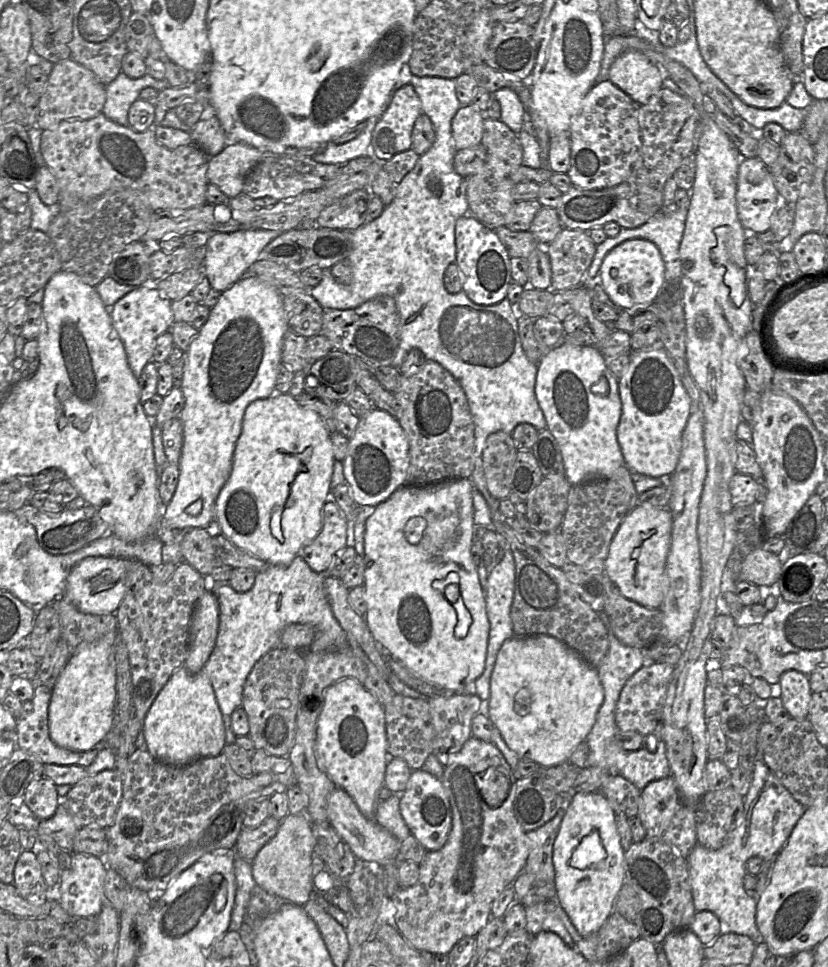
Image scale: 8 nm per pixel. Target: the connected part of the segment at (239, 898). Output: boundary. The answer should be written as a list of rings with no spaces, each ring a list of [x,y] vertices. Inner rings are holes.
[[[235,855],[235,902],[228,931],[238,931],[243,923],[250,895],[256,883],[252,875],[252,865]]]

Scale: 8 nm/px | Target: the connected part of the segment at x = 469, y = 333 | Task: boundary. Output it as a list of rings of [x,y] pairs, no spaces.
[[[407,63],[401,64],[398,71],[398,89],[404,85],[414,87],[421,101],[422,111],[433,124],[434,143],[426,153],[419,156],[414,168],[397,184],[395,197],[382,214],[350,231],[352,248],[344,262],[351,268],[351,283],[338,283],[329,268],[323,270],[321,282],[308,290],[324,310],[353,309],[381,295],[390,296],[395,300],[400,319],[399,344],[391,366],[399,369],[406,354],[417,348],[423,352],[427,360],[439,363],[459,382],[466,394],[475,426],[474,473],[478,468],[478,457],[482,457],[486,439],[490,434],[498,431],[511,434],[520,423],[529,423],[538,431],[547,428],[544,414],[535,396],[537,364],[531,362],[523,350],[517,324],[519,314],[507,298],[494,305],[478,305],[463,291],[451,294],[444,287],[444,271],[449,264],[455,263],[456,258],[455,224],[460,217],[468,214],[466,181],[455,172],[453,166],[457,150],[454,146],[451,123],[461,104],[456,96],[454,79],[416,76]]]

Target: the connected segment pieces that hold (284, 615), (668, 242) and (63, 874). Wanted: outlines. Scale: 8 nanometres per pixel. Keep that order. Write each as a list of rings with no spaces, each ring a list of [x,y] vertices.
[[[301,555],[296,556],[286,566],[268,565],[256,574],[253,587],[245,593],[235,591],[230,582],[212,583],[208,581],[208,590],[217,597],[219,603],[219,628],[215,647],[203,667],[213,687],[215,697],[222,714],[226,744],[235,744],[236,735],[231,729],[231,716],[242,705],[244,684],[256,662],[270,650],[281,647],[280,638],[283,630],[290,624],[311,624],[317,630],[313,643],[308,648],[312,652],[347,651],[347,636],[335,618],[328,601],[324,574],[314,572]]]
[[[689,201],[678,207],[671,203],[663,207],[643,225],[632,229],[621,228],[618,235],[607,237],[597,245],[585,280],[592,280],[597,276],[604,257],[611,249],[631,238],[642,238],[653,242],[658,247],[664,263],[678,259],[688,207]]]
[[[72,853],[68,869],[60,872],[59,902],[74,918],[97,917],[106,902],[104,895],[104,880],[108,866],[103,858]]]

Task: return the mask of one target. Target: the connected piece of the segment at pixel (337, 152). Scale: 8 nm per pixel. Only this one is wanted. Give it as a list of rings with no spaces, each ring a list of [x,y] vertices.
[[[377,118],[370,120],[367,127],[352,140],[341,144],[332,144],[312,158],[323,164],[346,164],[353,159],[368,155],[372,132],[376,123]]]

